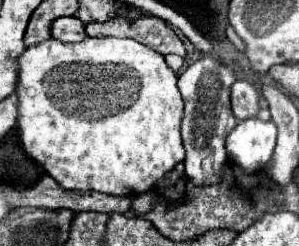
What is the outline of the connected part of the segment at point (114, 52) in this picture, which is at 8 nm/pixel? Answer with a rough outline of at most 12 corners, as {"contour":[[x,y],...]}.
{"contour":[[134,39],[18,57],[24,151],[64,189],[184,159],[176,73]]}

